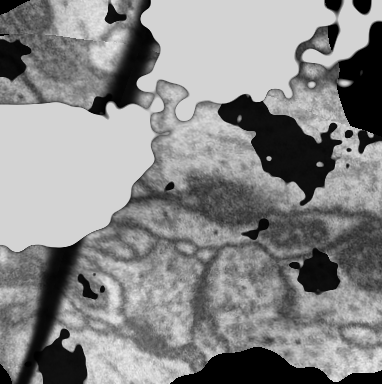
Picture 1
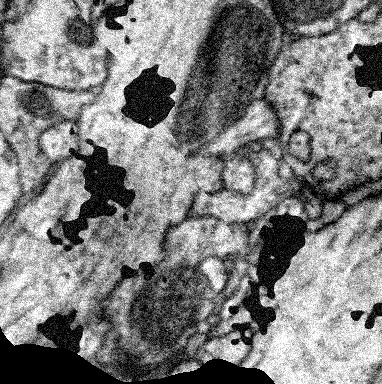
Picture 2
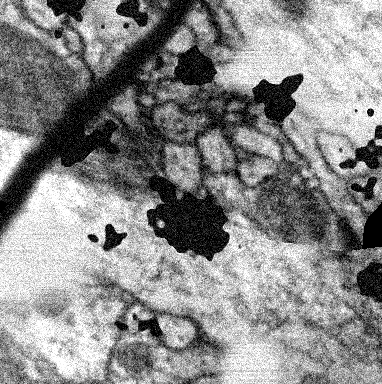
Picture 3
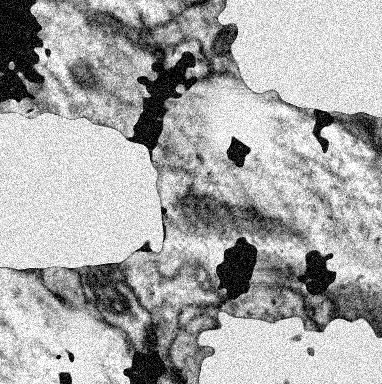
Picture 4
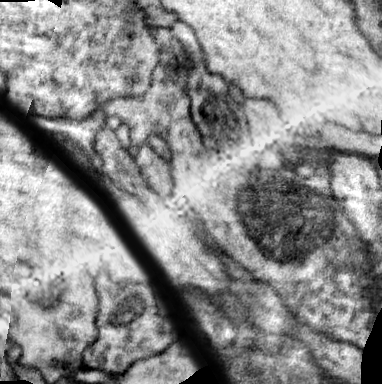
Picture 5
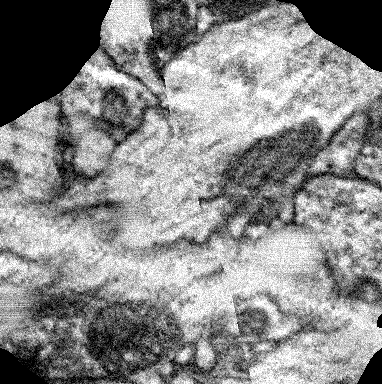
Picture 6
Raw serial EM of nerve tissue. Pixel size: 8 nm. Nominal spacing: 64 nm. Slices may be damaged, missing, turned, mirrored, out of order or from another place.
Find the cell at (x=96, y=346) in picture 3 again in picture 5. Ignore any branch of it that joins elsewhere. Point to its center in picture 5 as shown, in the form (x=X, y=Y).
(x=47, y=301)

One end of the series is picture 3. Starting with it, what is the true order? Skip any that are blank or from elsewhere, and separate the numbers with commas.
3, 2, 4, 5, 6, 1

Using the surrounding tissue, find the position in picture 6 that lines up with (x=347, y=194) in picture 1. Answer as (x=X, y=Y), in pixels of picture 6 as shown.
(x=355, y=84)

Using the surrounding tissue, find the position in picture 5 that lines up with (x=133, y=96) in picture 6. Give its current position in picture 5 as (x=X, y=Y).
(x=110, y=297)

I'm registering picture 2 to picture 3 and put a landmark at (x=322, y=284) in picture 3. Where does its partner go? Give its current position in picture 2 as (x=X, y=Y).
(x=103, y=285)

